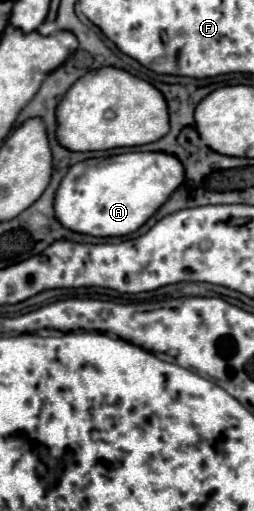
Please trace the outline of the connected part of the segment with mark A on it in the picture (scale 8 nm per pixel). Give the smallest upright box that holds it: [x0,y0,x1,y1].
[56,152,184,238]

